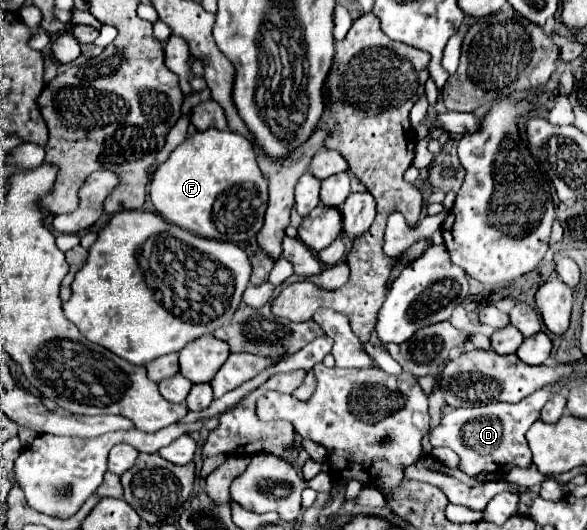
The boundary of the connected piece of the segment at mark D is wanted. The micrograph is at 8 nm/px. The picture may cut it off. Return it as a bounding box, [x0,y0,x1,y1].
[430,384,568,476]

